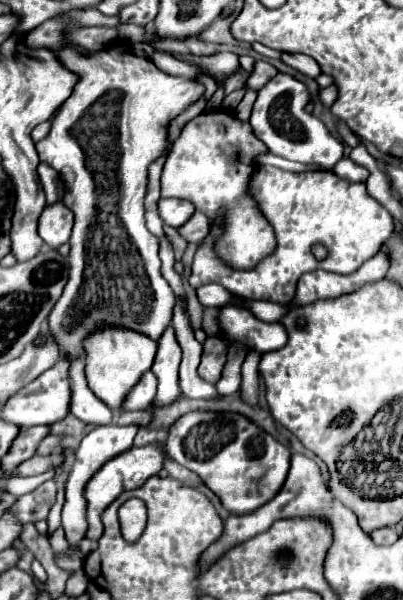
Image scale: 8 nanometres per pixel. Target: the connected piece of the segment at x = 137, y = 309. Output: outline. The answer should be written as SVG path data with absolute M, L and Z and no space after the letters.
M64 48L58 52L58 56L68 64L68 68L72 68L72 72L82 74L82 80L76 84L72 96L64 100L64 104L52 116L50 134L36 142L36 150L40 160L50 164L62 176L62 202L74 212L74 230L68 254L70 280L48 318L48 330L56 338L60 350L74 358L84 354L84 336L96 330L100 324L120 324L158 340L172 320L176 296L160 272L162 262L158 258L158 238L150 234L144 224L142 202L146 194L148 166L162 156L168 146L168 122L188 104L196 102L204 94L204 86L196 80L168 76L158 70L151 60L133 53L131 55L130 52L123 53L123 60L106 52L82 54L80 58L78 52Z

